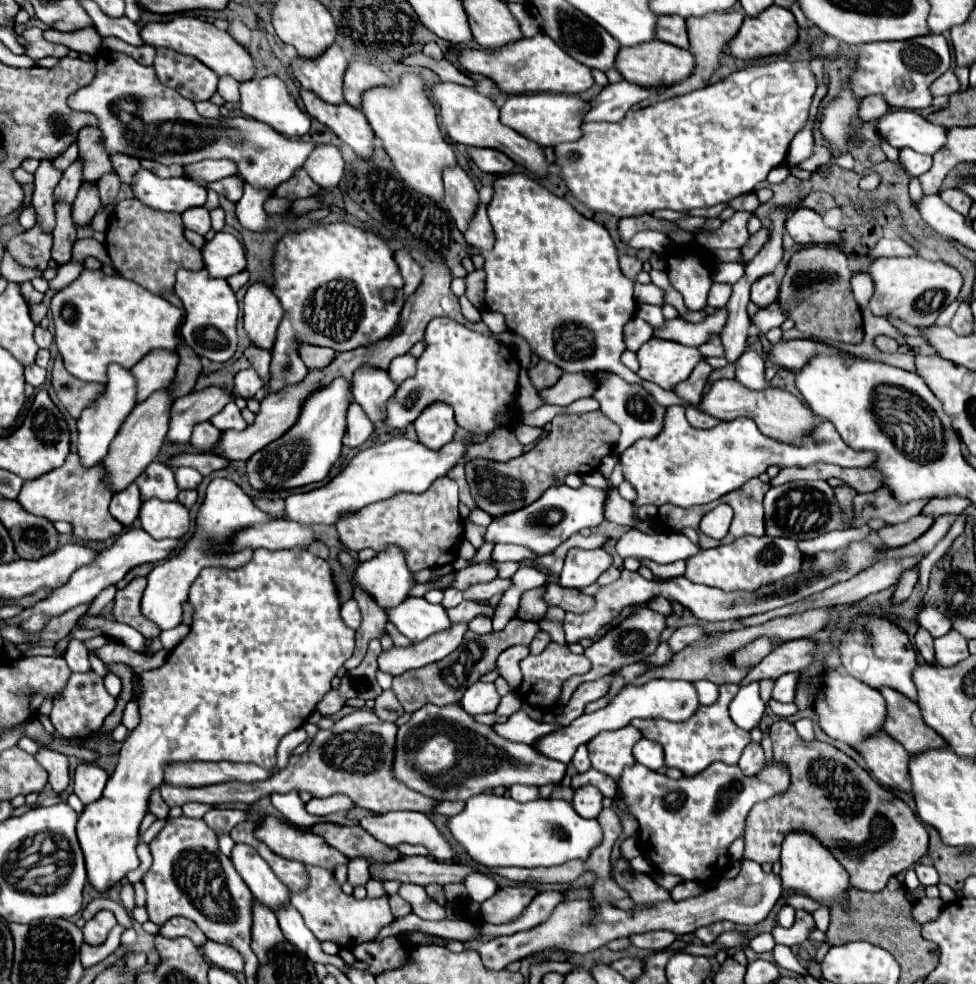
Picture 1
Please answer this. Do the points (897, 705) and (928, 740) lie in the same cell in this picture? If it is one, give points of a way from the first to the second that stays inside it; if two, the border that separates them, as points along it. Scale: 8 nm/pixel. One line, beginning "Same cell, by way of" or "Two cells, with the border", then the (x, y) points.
Same cell, by way of (910, 722)

